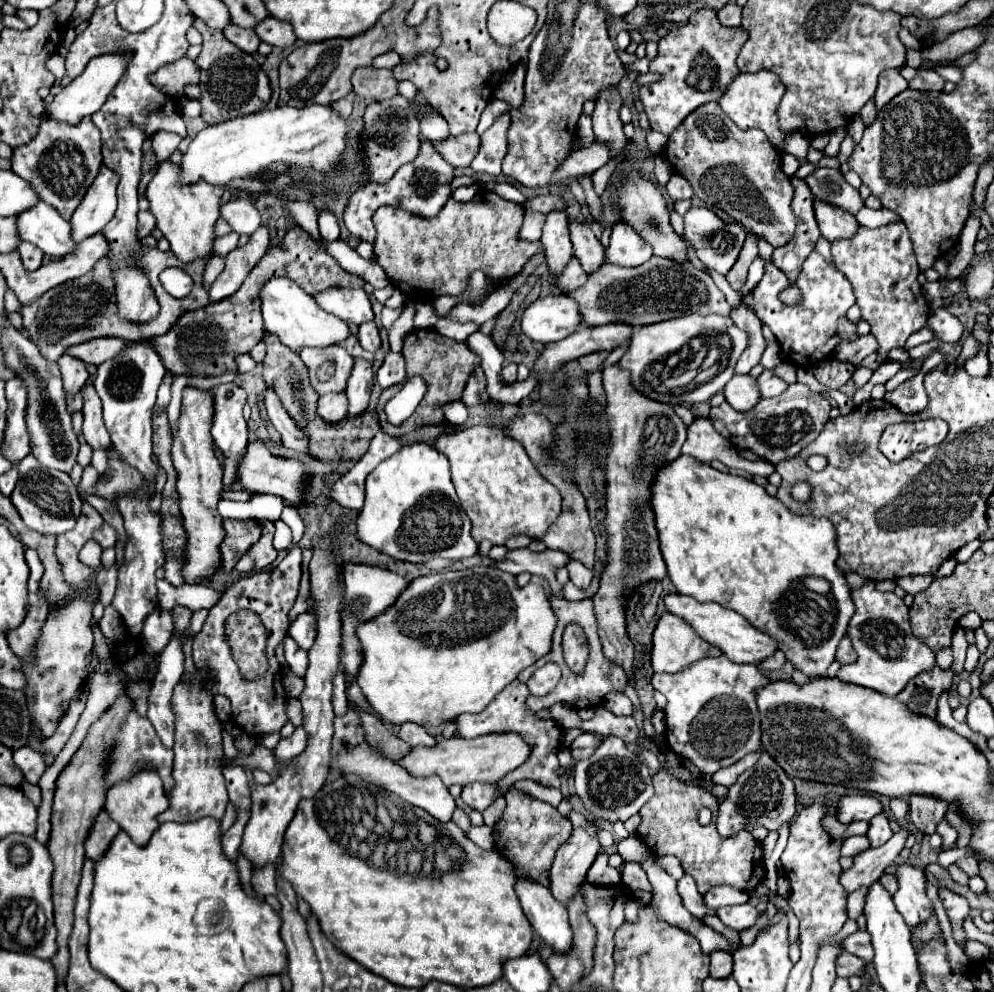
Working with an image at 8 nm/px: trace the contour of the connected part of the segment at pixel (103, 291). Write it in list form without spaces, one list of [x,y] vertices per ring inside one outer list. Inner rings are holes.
[[[139,245],[139,251],[133,255],[135,263],[139,265],[139,269],[149,277],[151,287],[157,295],[159,301],[159,315],[155,319],[151,319],[149,323],[131,323],[119,317],[117,311],[117,301],[115,301],[115,281],[113,281],[113,259],[111,257],[103,257],[101,261],[95,263],[95,267],[79,277],[79,279],[71,279],[65,281],[63,285],[57,285],[55,289],[49,289],[47,293],[43,293],[39,299],[35,299],[29,305],[21,307],[21,317],[23,317],[23,329],[27,331],[29,339],[39,347],[39,353],[45,361],[55,363],[69,347],[73,345],[81,345],[87,343],[91,339],[97,337],[125,337],[125,339],[145,339],[145,337],[153,337],[153,335],[163,335],[181,315],[181,311],[191,311],[197,307],[205,307],[209,303],[207,291],[203,287],[203,271],[205,271],[205,263],[209,257],[201,257],[195,259],[191,263],[181,263],[175,253],[169,251],[161,251],[157,247],[147,247],[147,245]],[[167,267],[181,267],[191,279],[193,279],[193,291],[183,297],[183,299],[175,299],[171,297],[161,281],[159,281],[159,273]]]

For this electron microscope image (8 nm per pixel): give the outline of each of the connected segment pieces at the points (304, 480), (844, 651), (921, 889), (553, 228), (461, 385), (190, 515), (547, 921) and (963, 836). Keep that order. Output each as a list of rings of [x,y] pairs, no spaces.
[[[259,437],[249,439],[245,455],[239,461],[237,473],[239,473],[237,475],[237,483],[245,491],[249,491],[249,493],[273,493],[273,495],[279,495],[289,505],[293,505],[295,509],[303,511],[303,507],[305,507],[305,493],[307,493],[309,483],[311,483],[311,473],[305,473],[305,465],[299,463],[297,459],[287,459],[287,457],[271,455],[271,451],[265,447],[265,443]]]
[[[843,637],[841,639],[841,643],[839,643],[839,647],[837,647],[837,657],[835,657],[841,665],[845,665],[845,663],[855,663],[857,661],[857,655],[855,655],[855,651],[853,651],[853,647],[851,647],[851,641],[847,639],[847,637]]]
[[[897,865],[895,877],[899,883],[899,889],[893,895],[897,911],[903,915],[905,923],[917,925],[919,921],[925,921],[933,915],[933,905],[925,895],[925,873],[923,869],[911,867],[911,865]]]
[[[555,211],[547,215],[541,243],[545,247],[547,267],[551,271],[553,283],[557,283],[559,273],[567,267],[567,263],[573,259],[573,245],[569,241],[569,229],[567,229],[567,215],[565,211]]]
[[[413,329],[411,333],[407,333],[407,337],[403,341],[403,351],[401,353],[403,353],[405,365],[407,365],[407,379],[423,377],[425,383],[427,383],[427,393],[425,393],[423,401],[419,403],[419,407],[415,409],[415,413],[403,425],[393,427],[393,425],[387,423],[383,407],[395,393],[401,391],[405,381],[401,381],[399,385],[383,389],[383,393],[379,397],[379,403],[377,403],[377,415],[379,415],[381,429],[387,435],[393,435],[393,437],[401,437],[401,435],[405,435],[409,431],[415,431],[421,425],[443,425],[445,423],[445,415],[443,415],[441,407],[461,399],[461,395],[465,391],[465,385],[467,385],[467,379],[479,367],[479,357],[475,357],[475,353],[471,353],[467,349],[467,345],[463,345],[459,341],[451,341],[449,337],[443,337],[441,333],[437,333],[435,329]]]
[[[185,387],[179,425],[173,433],[171,455],[173,465],[179,473],[177,489],[181,497],[183,525],[187,525],[187,535],[191,537],[191,541],[187,543],[187,569],[183,571],[187,583],[197,583],[199,577],[207,579],[215,571],[215,567],[219,567],[219,543],[223,541],[221,515],[217,513],[219,493],[223,491],[223,469],[219,467],[219,461],[213,453],[213,437],[209,433],[209,423],[211,397],[197,387]]]
[[[519,875],[515,883],[515,891],[519,895],[521,907],[533,925],[535,933],[551,945],[557,953],[563,953],[567,945],[571,945],[571,929],[567,909],[555,901],[551,891],[539,881]]]
[[[949,807],[949,811],[947,811],[947,821],[949,821],[949,825],[953,825],[953,827],[957,829],[957,833],[959,833],[959,837],[957,837],[957,841],[955,841],[957,849],[967,847],[969,837],[971,837],[971,827],[969,827],[969,823],[957,813],[955,807]]]

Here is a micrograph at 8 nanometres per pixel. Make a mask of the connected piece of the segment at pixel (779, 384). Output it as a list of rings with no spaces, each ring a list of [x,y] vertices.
[[[765,369],[759,377],[757,377],[757,385],[759,385],[759,395],[765,397],[779,397],[785,393],[785,389],[789,387],[783,379],[775,377],[771,369]]]

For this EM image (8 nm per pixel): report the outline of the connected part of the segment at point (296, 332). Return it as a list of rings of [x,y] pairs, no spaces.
[[[287,277],[269,279],[261,287],[259,297],[261,297],[265,331],[277,335],[283,341],[283,345],[287,345],[291,351],[299,351],[303,345],[323,347],[323,345],[341,343],[349,335],[349,327],[343,319],[319,309],[319,305],[315,305],[315,299]]]

